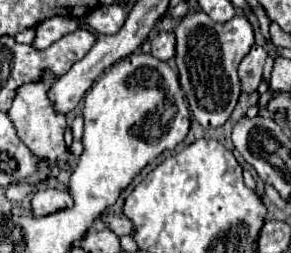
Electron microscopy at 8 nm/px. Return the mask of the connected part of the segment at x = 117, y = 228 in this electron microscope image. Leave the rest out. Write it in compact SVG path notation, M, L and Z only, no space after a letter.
M120 213L120 215L104 215L102 219L108 223L108 227L116 235L132 235L134 233L134 225L132 225L132 221L124 213Z

